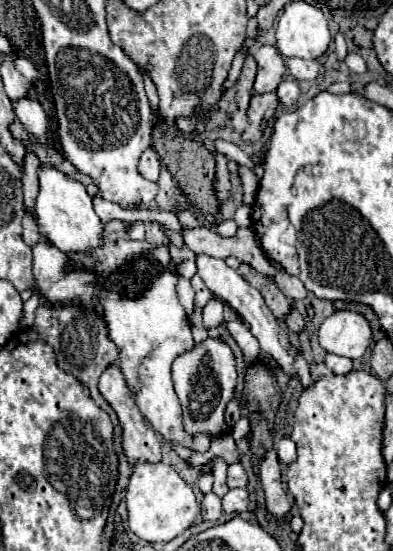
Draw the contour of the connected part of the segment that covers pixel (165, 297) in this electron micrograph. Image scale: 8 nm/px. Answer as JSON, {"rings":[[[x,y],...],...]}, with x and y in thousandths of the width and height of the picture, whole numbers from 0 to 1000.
{"rings":[[[122,437],[92,441],[81,448],[81,459],[87,506],[97,510],[102,532],[122,557],[209,557],[239,564],[249,575],[265,579],[275,612],[305,637],[300,662],[310,670],[310,681],[377,768],[427,800],[443,800],[494,819],[524,819],[539,797],[524,789],[499,789],[499,797],[489,797],[468,782],[458,728],[438,699],[443,652],[494,630],[478,572],[448,539],[453,499],[433,488],[417,488],[402,503],[387,506],[377,525],[341,539],[326,539],[285,521],[270,521],[275,503],[244,499],[234,488],[219,485],[183,485],[183,466],[142,452]]]}

